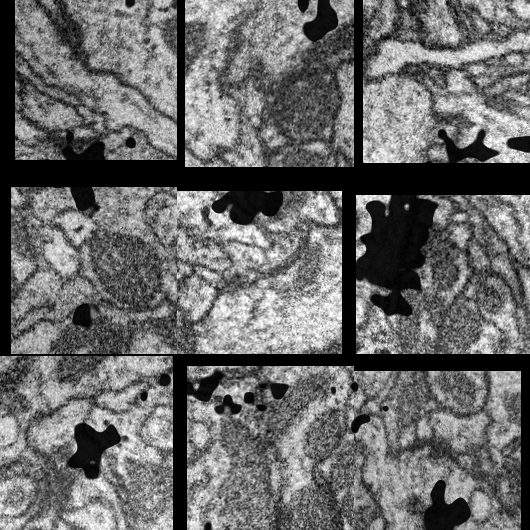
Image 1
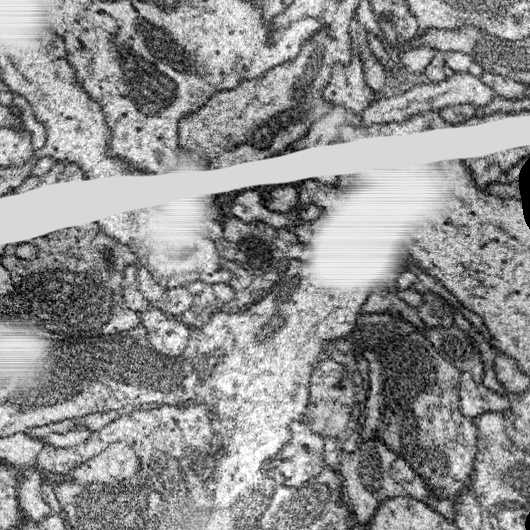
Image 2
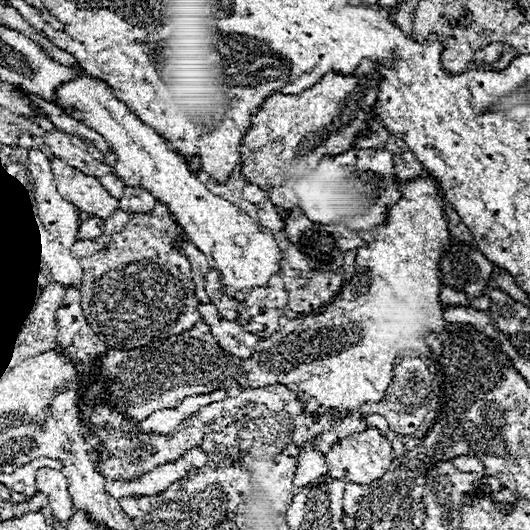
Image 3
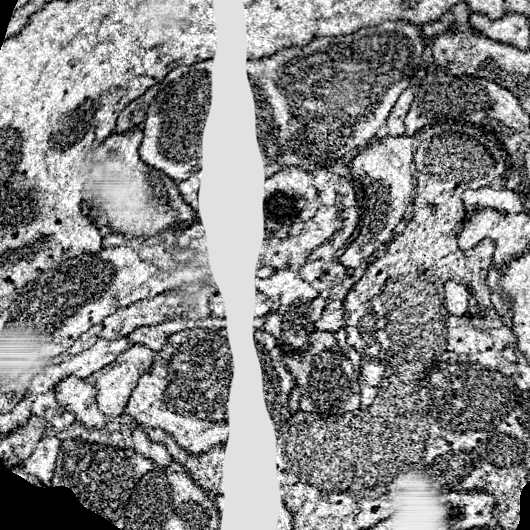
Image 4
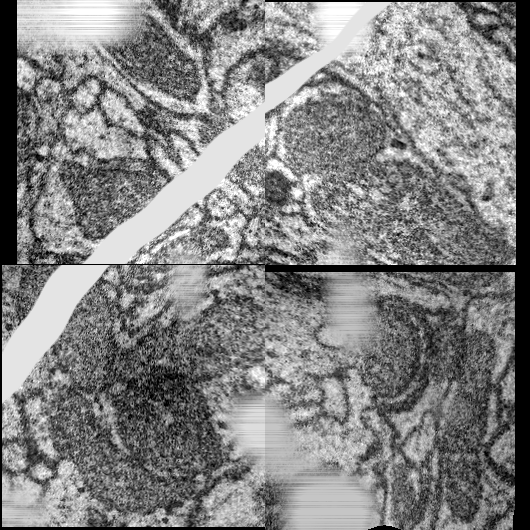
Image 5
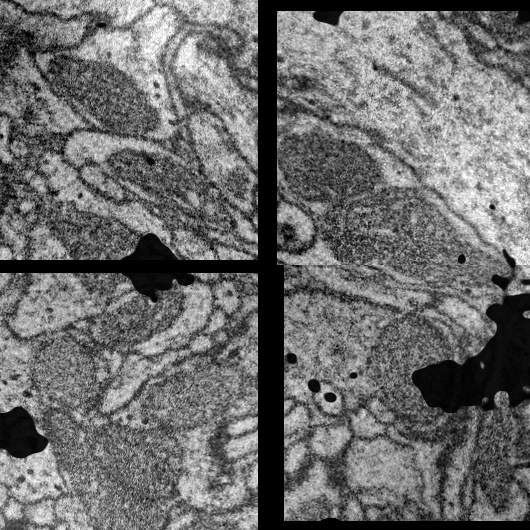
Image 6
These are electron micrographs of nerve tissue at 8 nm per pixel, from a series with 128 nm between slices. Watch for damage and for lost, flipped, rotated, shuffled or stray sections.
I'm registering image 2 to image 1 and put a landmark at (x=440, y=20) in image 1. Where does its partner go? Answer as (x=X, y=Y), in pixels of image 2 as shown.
(x=386, y=75)

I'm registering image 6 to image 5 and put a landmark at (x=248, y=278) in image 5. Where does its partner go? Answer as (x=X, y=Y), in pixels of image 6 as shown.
(x=242, y=334)

